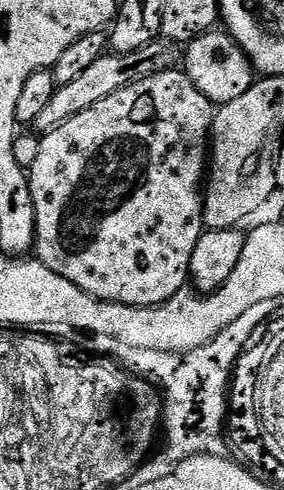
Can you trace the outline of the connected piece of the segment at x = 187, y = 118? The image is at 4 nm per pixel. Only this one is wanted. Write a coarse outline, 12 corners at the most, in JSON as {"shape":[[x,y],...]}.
{"shape":[[174,68],[42,134],[34,256],[184,292],[215,109]]}

